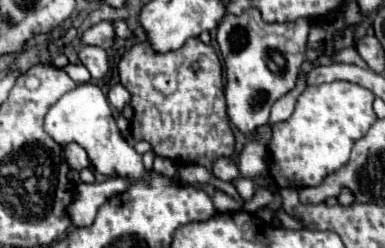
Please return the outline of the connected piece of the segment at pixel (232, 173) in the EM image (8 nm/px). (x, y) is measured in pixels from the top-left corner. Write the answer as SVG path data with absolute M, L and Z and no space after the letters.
M218 158L212 166L212 174L220 180L226 180L226 182L234 182L238 178L238 166L232 158Z

